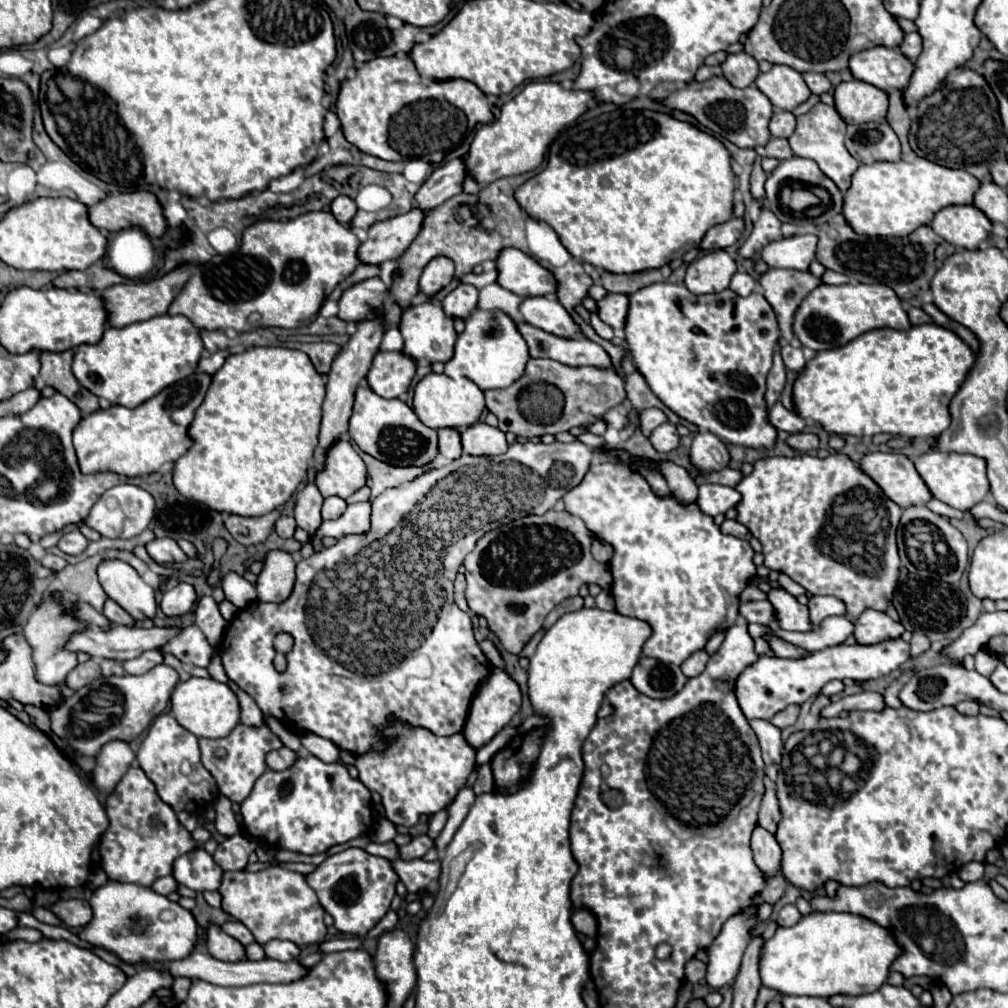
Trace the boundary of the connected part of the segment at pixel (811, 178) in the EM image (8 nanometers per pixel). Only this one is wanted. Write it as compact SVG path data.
M791 157L791 159L785 159L777 165L777 169L767 177L765 181L765 191L767 191L767 201L773 209L779 207L779 189L785 181L803 181L807 185L813 185L813 187L821 187L821 189L827 189L831 193L831 201L833 205L839 209L841 207L841 201L843 201L843 195L841 191L837 189L837 185L821 171L819 175L819 167L815 161L811 159L803 159L803 157Z

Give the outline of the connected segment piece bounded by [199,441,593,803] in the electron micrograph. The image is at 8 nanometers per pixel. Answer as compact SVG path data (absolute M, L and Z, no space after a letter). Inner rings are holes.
M527 441L509 445L507 453L497 457L461 455L441 469L381 493L371 503L371 529L367 533L345 535L335 545L301 559L297 563L295 587L283 603L253 601L249 607L241 609L235 615L233 625L229 621L225 629L221 659L227 677L255 699L265 721L261 727L239 723L221 739L199 739L201 763L217 781L219 791L235 803L247 799L255 779L263 775L263 757L269 751L283 747L267 725L269 717L289 721L291 729L297 733L315 733L329 739L355 757L385 751L389 739L383 737L383 729L389 723L423 727L443 737L459 733L465 725L477 687L489 679L491 663L475 641L471 615L461 611L453 601L457 571L463 565L465 555L473 551L475 543L487 531L519 517L531 513L543 515L553 509L557 499L583 481L591 459L593 449L581 441L551 445ZM279 633L287 633L295 641L293 649L287 653L287 669L283 673L273 667L273 639ZM419 653L429 659L427 667L405 667L405 659L413 659L413 655ZM385 663L397 663L397 669L385 673L385 669L377 667ZM219 749L225 751L225 757L215 755Z

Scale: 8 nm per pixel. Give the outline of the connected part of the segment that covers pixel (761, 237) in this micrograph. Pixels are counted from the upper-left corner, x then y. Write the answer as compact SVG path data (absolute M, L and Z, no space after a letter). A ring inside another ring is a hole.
M761 211L759 221L753 225L751 235L747 241L739 247L739 257L751 259L757 251L761 251L765 245L779 241L783 237L781 233L781 221L771 211Z

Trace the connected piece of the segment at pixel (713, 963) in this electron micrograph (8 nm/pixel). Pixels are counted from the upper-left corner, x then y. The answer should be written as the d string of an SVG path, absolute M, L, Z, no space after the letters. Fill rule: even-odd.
M745 909L739 915L731 917L713 945L707 949L709 965L707 965L707 983L711 987L723 987L727 983L733 983L737 977L743 951L749 943L749 929L755 925L757 915L755 909Z

